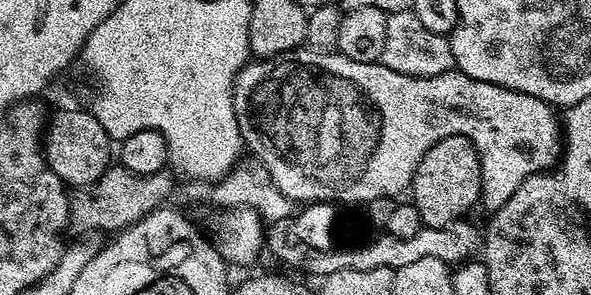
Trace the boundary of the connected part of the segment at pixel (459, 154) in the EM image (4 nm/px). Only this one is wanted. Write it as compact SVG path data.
M450 136L437 142L437 146L429 149L425 158L421 158L415 177L411 180L409 196L426 227L440 228L466 217L467 211L481 200L479 156L471 142L463 136Z

